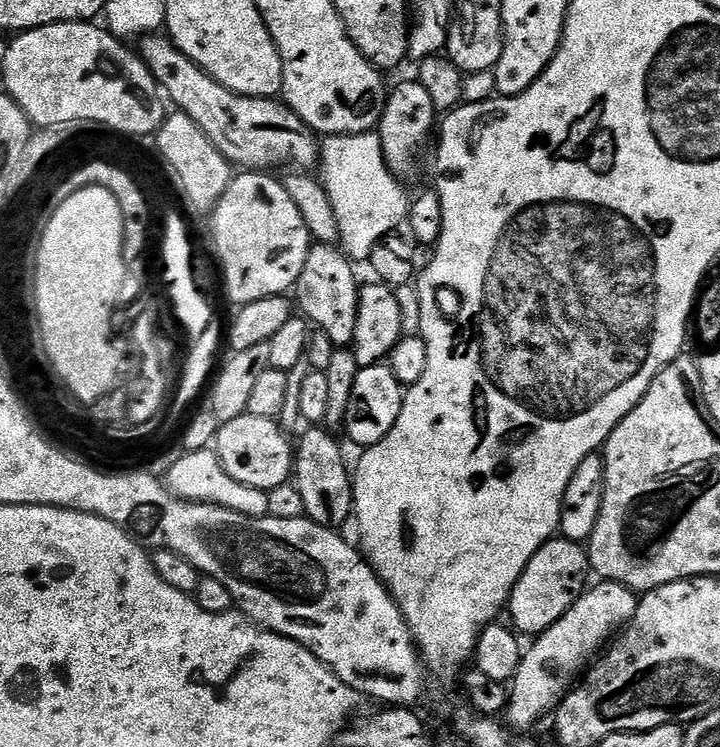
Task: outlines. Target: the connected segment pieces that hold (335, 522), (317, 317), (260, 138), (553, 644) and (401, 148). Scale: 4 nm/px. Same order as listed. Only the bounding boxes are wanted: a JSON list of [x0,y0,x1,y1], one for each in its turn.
[[293,426,354,528],[294,243,361,350],[138,34,320,170],[504,581,639,731],[378,78,438,182]]

